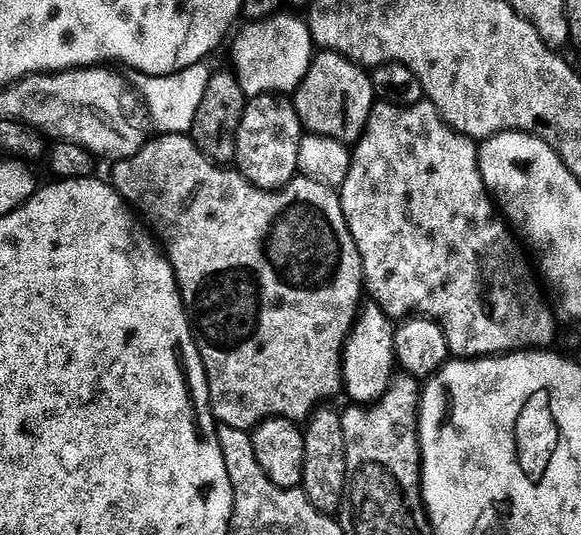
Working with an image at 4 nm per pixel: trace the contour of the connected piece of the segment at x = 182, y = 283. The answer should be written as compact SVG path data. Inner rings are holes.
M167 133L158 137L162 138L151 137L147 140L144 148L136 152L136 156L113 163L112 185L118 191L118 195L125 200L126 205L137 211L148 223L149 229L156 235L161 249L174 270L178 291L182 293L182 302L186 305L186 313L190 316L194 342L198 346L206 369L210 407L215 419L223 426L240 428L247 432L253 431L255 426L265 422L267 418L287 418L299 424L305 423L315 410L329 403L326 402L329 398L343 393L342 356L346 342L350 339L350 330L354 327L354 321L357 320L364 305L362 257L346 223L339 191L333 186L325 186L316 180L301 176L293 178L282 190L261 190L251 184L244 175L239 174L237 169L223 168L219 163L209 162L198 151L198 145L194 143L193 138L184 134Z

